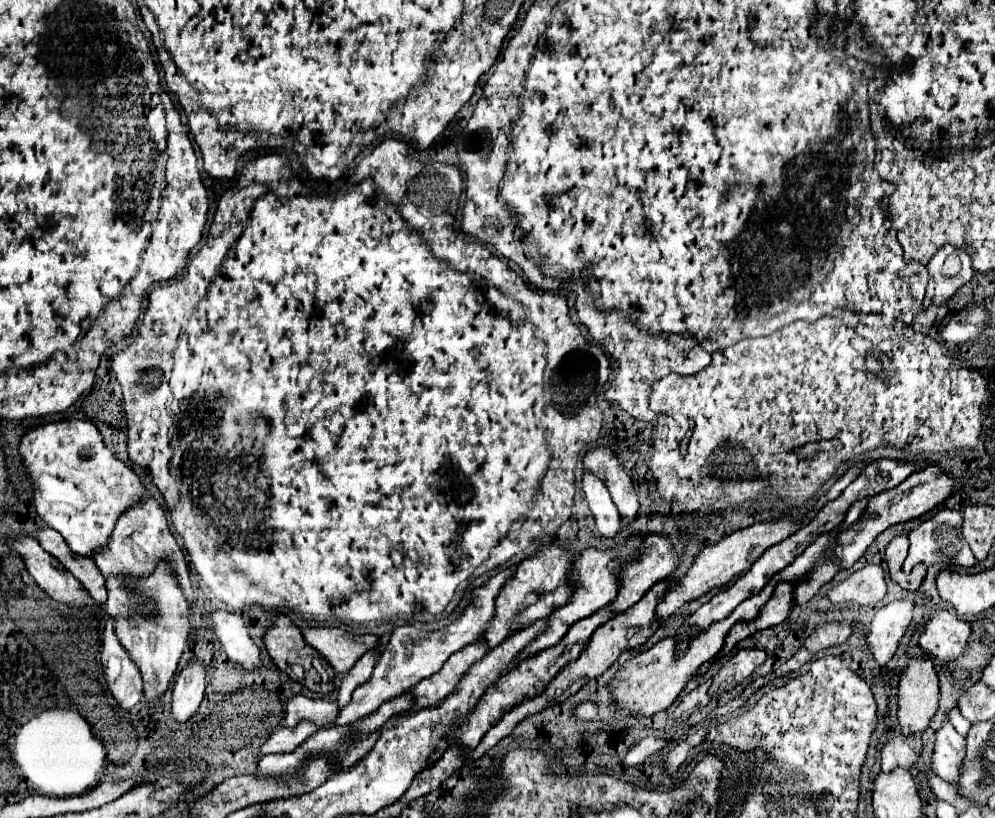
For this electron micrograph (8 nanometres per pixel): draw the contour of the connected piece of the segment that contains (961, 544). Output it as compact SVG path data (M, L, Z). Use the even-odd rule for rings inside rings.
M950 509L938 511L932 519L924 521L916 529L912 529L908 533L908 539L910 539L910 553L904 563L906 571L910 571L916 563L924 563L926 567L946 565L946 567L966 567L966 569L972 569L976 565L976 559L974 559L966 539L962 537L962 515L958 511L950 511Z

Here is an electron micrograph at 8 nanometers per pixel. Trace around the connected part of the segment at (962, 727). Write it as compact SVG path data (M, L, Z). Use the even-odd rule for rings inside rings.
M952 711L950 723L956 727L956 731L958 731L960 735L966 735L966 733L970 731L970 727L972 727L972 723L968 723L968 721L960 715L960 711Z

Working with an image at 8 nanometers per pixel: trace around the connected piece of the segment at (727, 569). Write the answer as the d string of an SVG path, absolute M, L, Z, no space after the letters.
M780 519L780 521L772 521L772 523L756 523L756 525L752 525L752 527L740 529L740 531L736 531L736 533L732 533L732 535L720 539L720 541L714 543L714 545L704 547L704 549L696 555L696 559L694 559L692 567L686 571L686 575L684 575L680 581L672 583L672 585L666 589L666 593L660 597L660 603L658 603L658 609L656 609L656 619L662 623L662 621L666 621L668 617L672 617L684 603L690 603L690 601L694 601L694 599L700 599L702 595L706 595L706 593L708 593L710 589L714 589L714 587L728 585L734 577L746 573L746 571L760 559L760 555L762 555L768 547L772 547L774 543L784 541L784 539L790 537L798 527L802 527L802 525L796 525L796 523L788 521L788 519Z

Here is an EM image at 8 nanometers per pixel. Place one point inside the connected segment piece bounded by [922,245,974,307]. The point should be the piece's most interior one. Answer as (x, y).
(940, 289)

